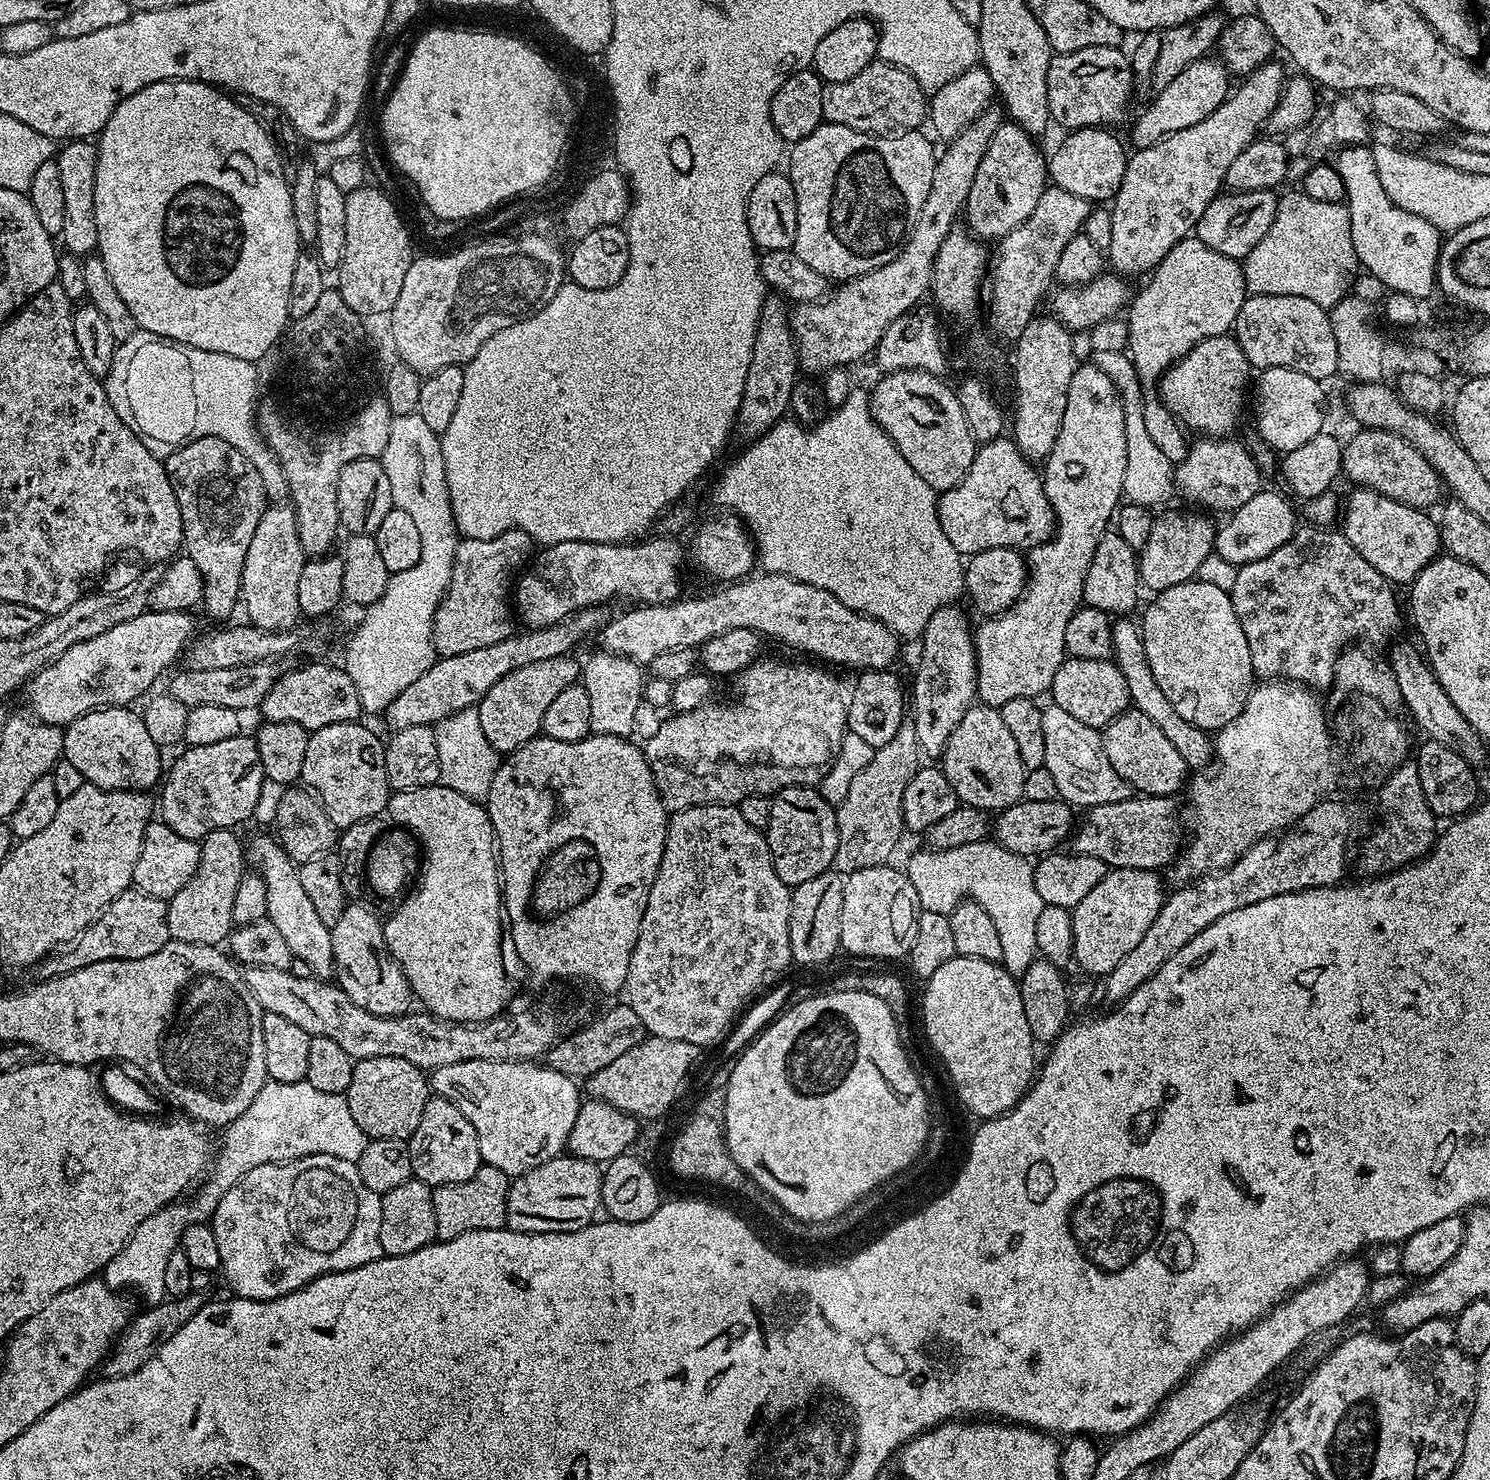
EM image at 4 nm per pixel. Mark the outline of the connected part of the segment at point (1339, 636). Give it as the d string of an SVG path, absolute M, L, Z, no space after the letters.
M1297 527L1294 535L1278 546L1278 550L1266 554L1266 558L1239 565L1230 595L1234 614L1238 614L1238 622L1242 622L1242 634L1246 634L1246 646L1250 646L1253 673L1265 681L1283 678L1312 690L1321 690L1333 683L1336 660L1353 642L1373 640L1380 644L1384 636L1397 635L1400 608L1396 605L1393 585L1354 550L1343 531L1307 527Z

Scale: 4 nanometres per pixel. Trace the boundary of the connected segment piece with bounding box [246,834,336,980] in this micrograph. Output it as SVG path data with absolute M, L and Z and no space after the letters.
M275 835L256 836L246 844L246 860L249 865L264 879L268 887L266 902L266 917L282 934L286 946L290 946L293 957L302 959L310 966L312 976L317 980L328 980L336 971L332 946L332 929L314 911L314 905L302 887L300 869L293 860L282 850Z

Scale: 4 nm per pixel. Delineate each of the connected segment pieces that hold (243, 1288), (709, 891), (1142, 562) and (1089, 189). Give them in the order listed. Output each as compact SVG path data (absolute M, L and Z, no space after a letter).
M314 1154L303 1156L297 1160L285 1160L282 1164L267 1164L250 1170L250 1174L242 1174L226 1194L222 1194L222 1202L214 1210L210 1227L214 1230L214 1239L218 1241L219 1271L224 1272L224 1280L233 1288L235 1295L241 1300L273 1300L282 1298L302 1286L306 1286L314 1278L325 1276L331 1272L345 1272L354 1270L358 1266L366 1266L366 1262L374 1262L384 1255L380 1231L382 1230L382 1202L381 1193L370 1190L366 1182L362 1182L360 1171L351 1160L343 1160L330 1154Z
M699 804L681 812L671 813L662 862L658 866L654 886L650 886L646 914L642 914L638 942L632 951L630 970L626 974L626 982L622 989L623 995L628 995L626 997L628 1007L634 1010L634 1014L638 1014L638 1018L642 1018L645 1033L648 1036L675 1038L678 1042L690 1042L697 1050L704 1050L707 1044L717 1043L716 1045L719 1045L727 1037L733 1025L737 1023L741 1013L749 1007L750 1001L759 997L769 986L775 985L785 975L783 972L787 970L788 964L793 963L790 950L791 905L792 894L789 885L784 884L782 878L778 878L772 865L767 835L761 829L750 826L750 822L742 818L739 807L731 804Z
M1178 510L1158 514L1137 559L1141 585L1147 591L1150 589L1150 592L1157 593L1193 579L1198 567L1215 549L1215 529L1215 523L1198 514Z
M1107 127L1077 128L1069 131L1068 136L1047 157L1048 174L1051 183L1070 194L1078 194L1078 198L1086 198L1089 202L1108 202L1120 189L1122 174L1128 165L1128 156L1115 136L1115 131Z

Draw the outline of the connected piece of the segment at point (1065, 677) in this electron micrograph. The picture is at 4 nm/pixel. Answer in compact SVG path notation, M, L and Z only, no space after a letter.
M1066 658L1063 660L1058 666L1058 674L1054 674L1050 700L1062 710L1066 710L1066 714L1078 718L1078 722L1083 722L1084 725L1097 730L1107 728L1111 720L1127 712L1130 707L1126 678L1122 678L1122 670L1118 670L1118 666L1111 659Z

